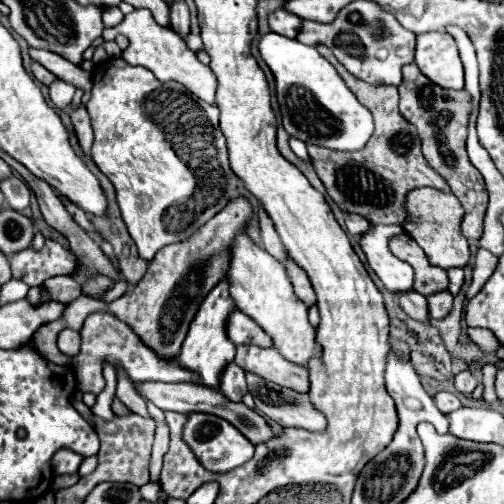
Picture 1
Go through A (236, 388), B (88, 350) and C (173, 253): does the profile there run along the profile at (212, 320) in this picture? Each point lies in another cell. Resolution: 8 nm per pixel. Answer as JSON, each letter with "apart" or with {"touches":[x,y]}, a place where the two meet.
{"A":{"touches":[222,372]},"B":{"touches":[188,369]},"C":{"touches":[194,316]}}

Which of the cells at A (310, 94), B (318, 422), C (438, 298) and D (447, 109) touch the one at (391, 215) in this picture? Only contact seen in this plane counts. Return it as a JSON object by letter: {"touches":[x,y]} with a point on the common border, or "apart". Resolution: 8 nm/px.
{"A":{"touches":[356,99]},"B":"apart","C":"apart","D":{"touches":[420,142]}}

